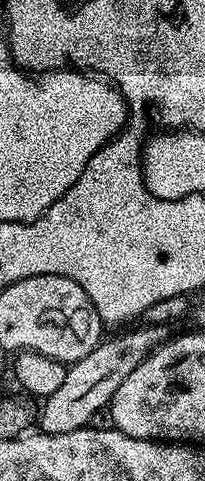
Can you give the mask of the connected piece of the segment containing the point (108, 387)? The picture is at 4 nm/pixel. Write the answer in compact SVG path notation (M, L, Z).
M145 323L144 328L136 328L133 332L124 332L113 340L101 339L100 344L86 358L67 365L68 373L62 386L54 390L54 394L43 397L41 408L38 408L38 428L46 434L70 434L70 430L89 427L100 411L111 405L116 388L142 366L142 362L150 353L161 348L170 338L170 328L166 324Z

